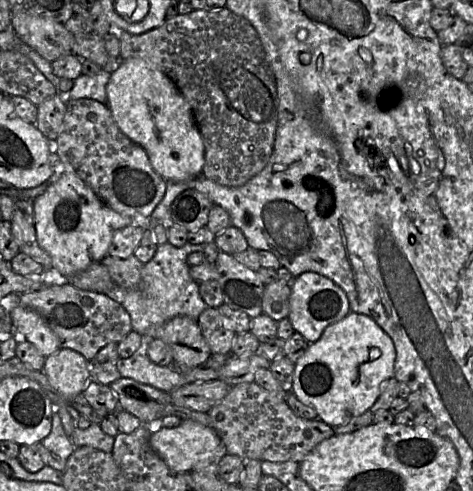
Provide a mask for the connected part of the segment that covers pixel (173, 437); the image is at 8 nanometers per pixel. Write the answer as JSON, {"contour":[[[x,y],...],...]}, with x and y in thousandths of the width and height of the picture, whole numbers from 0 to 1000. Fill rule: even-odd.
{"contour":[[[389,853],[368,872],[338,870],[317,888],[321,914],[351,941],[355,951],[372,961],[404,961],[425,957],[448,943],[463,943],[480,925],[463,886],[448,870],[402,853]]]}

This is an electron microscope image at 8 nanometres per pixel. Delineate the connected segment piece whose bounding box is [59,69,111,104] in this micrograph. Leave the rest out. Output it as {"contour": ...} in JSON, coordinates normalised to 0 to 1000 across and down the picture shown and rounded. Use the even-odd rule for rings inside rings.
{"contour":[[[211,141],[199,155],[171,151],[154,165],[154,177],[146,189],[125,189],[125,193],[137,212],[148,202],[171,200],[190,200],[224,212],[224,173],[233,161],[233,151],[218,141]]]}

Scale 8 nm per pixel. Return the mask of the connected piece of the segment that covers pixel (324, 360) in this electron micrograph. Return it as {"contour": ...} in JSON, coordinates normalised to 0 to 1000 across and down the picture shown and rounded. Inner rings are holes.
{"contour":[[[740,633],[723,652],[689,666],[677,690],[658,699],[628,733],[617,796],[641,823],[668,835],[672,853],[704,872],[729,866],[793,821],[818,774],[833,766],[835,733],[837,711],[822,682],[780,644]]]}

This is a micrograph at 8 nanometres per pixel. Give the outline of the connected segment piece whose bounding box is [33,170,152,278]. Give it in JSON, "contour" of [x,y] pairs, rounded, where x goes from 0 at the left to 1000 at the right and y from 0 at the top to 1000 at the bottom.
{"contour":[[[127,346],[121,367],[106,373],[95,391],[70,409],[74,468],[85,503],[95,509],[110,527],[112,554],[123,554],[137,566],[182,550],[192,538],[211,536],[228,519],[228,505],[237,483],[247,468],[271,460],[292,460],[321,466],[317,440],[304,442],[256,438],[224,415],[197,391],[197,387],[150,346]]]}

